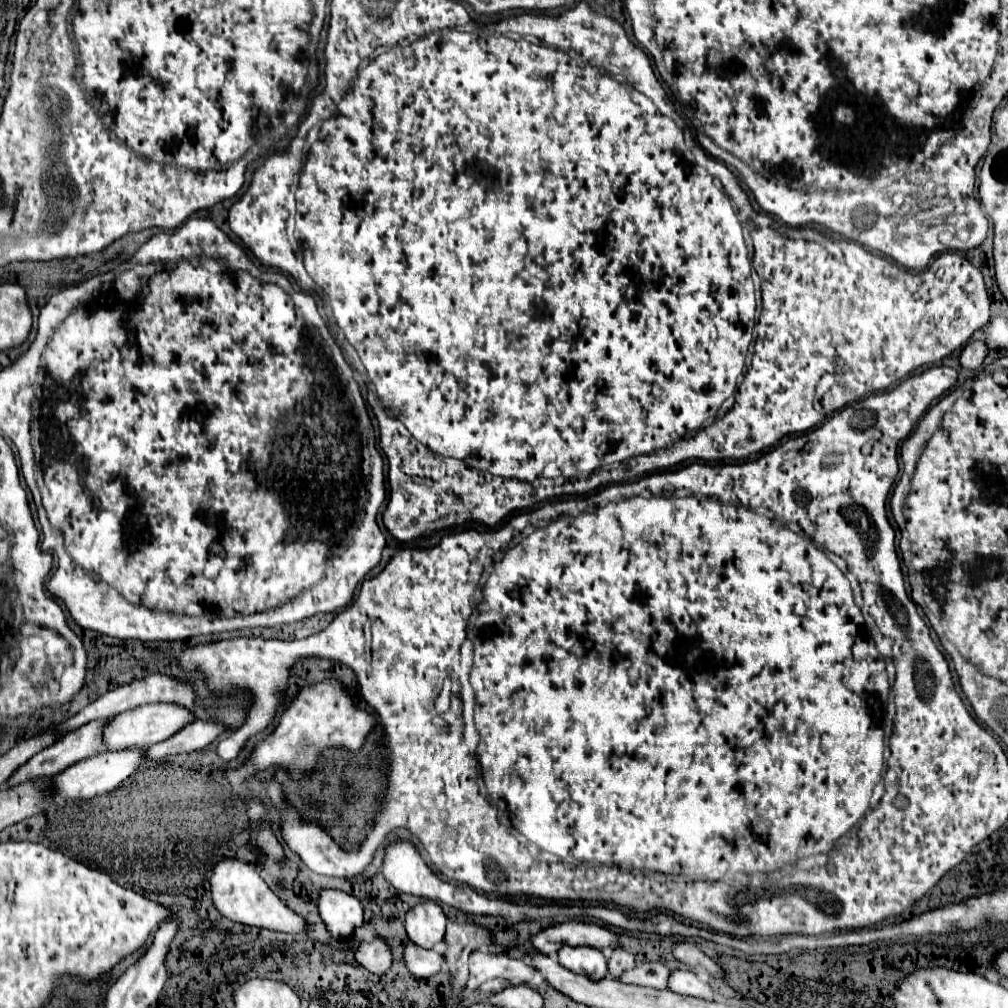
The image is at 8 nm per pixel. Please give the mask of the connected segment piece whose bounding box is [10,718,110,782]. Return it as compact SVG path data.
M110 718L100 722L88 722L80 726L78 730L68 732L64 738L60 738L60 742L32 756L24 766L20 766L18 772L10 778L10 782L20 782L26 778L48 776L48 774L60 774L68 766L92 754L106 752L108 746L104 742L104 728L108 722Z

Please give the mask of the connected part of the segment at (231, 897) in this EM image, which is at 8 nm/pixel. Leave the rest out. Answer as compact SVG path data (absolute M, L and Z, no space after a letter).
M220 858L216 866L212 868L210 876L210 890L212 890L212 902L216 910L230 918L232 922L238 924L248 924L248 926L258 926L258 928L268 928L276 932L286 932L286 934L304 934L308 930L306 920L290 910L262 880L258 870L252 864L246 864L238 858Z

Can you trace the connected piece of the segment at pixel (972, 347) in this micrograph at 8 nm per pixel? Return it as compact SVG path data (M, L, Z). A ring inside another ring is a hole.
M970 340L968 346L960 354L960 364L962 364L962 368L974 370L984 362L986 354L988 354L988 346L984 340Z

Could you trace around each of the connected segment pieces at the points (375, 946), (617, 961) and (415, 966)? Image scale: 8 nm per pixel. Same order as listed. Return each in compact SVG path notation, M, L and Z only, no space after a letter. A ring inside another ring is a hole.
M374 936L370 942L362 942L358 946L356 962L370 974L382 976L392 968L392 950L380 936Z
M620 946L620 948L616 948L614 952L612 952L612 956L610 956L610 960L608 960L608 974L612 976L612 978L618 978L624 970L630 970L630 968L634 968L634 954L628 950L628 948L624 948L624 946Z
M408 942L404 948L404 964L414 976L428 978L442 970L442 954L436 950L420 948L414 942Z

